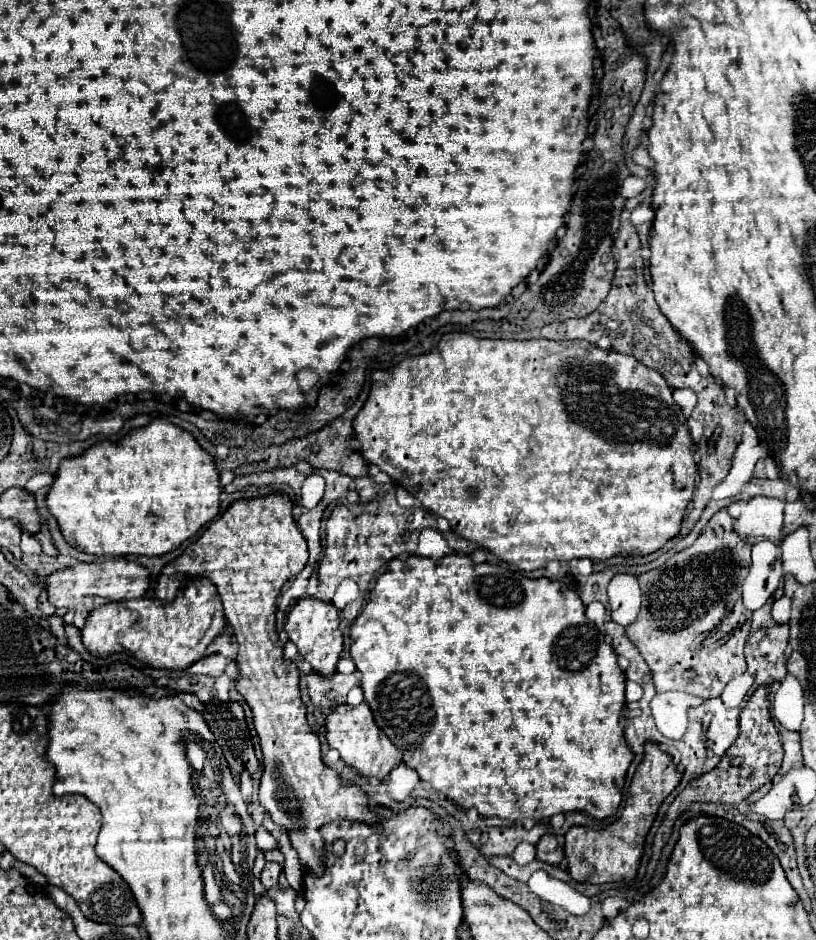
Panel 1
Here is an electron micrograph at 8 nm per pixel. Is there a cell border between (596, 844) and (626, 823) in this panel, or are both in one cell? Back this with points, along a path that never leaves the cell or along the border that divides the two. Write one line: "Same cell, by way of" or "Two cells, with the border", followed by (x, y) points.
Same cell, by way of (610, 831)

